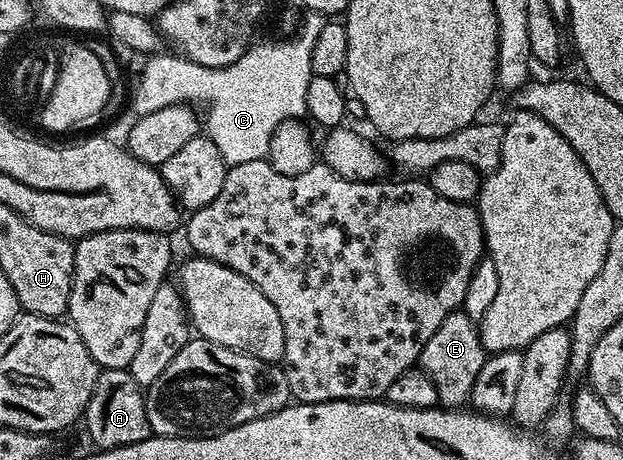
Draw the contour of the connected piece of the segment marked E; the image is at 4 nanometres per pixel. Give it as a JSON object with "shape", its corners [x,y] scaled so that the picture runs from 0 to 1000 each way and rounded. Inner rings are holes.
{"shape":[[[737,674],[719,683],[719,691],[706,700],[706,717],[700,717],[693,735],[687,735],[669,798],[698,835],[708,885],[740,889],[754,867],[758,830],[764,830],[764,813],[770,813],[770,796],[777,796],[782,772],[762,689],[759,696],[748,674]]]}

